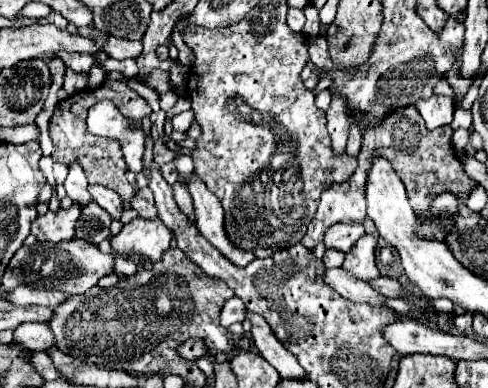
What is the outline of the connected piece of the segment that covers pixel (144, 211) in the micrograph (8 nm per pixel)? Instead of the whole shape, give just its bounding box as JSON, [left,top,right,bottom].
[130,188,158,218]

